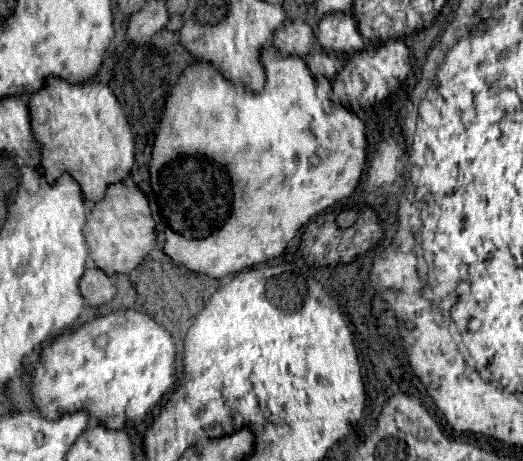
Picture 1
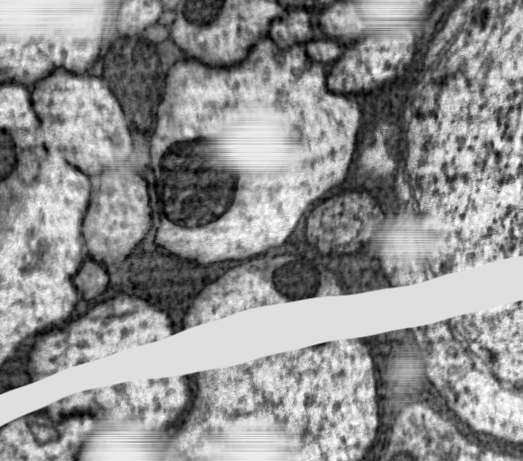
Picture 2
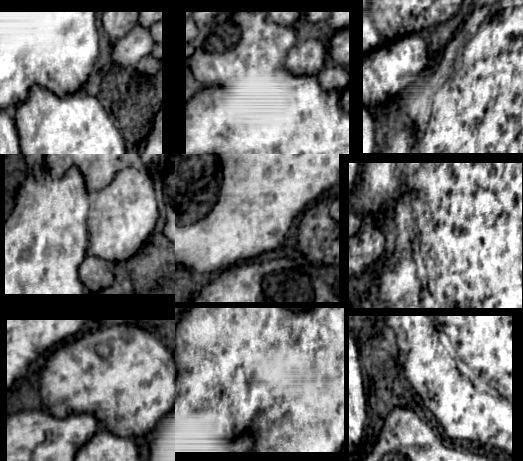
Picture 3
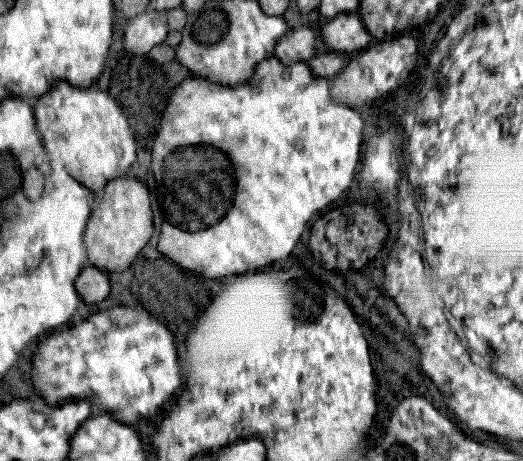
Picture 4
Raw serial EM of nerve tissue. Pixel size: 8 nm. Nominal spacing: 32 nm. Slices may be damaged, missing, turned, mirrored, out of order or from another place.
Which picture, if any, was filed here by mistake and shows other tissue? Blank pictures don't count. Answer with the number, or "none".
none

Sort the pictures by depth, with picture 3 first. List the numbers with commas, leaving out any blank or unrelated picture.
3, 1, 4, 2

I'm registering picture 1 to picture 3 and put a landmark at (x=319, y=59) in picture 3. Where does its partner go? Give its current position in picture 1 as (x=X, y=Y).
(x=306, y=42)

